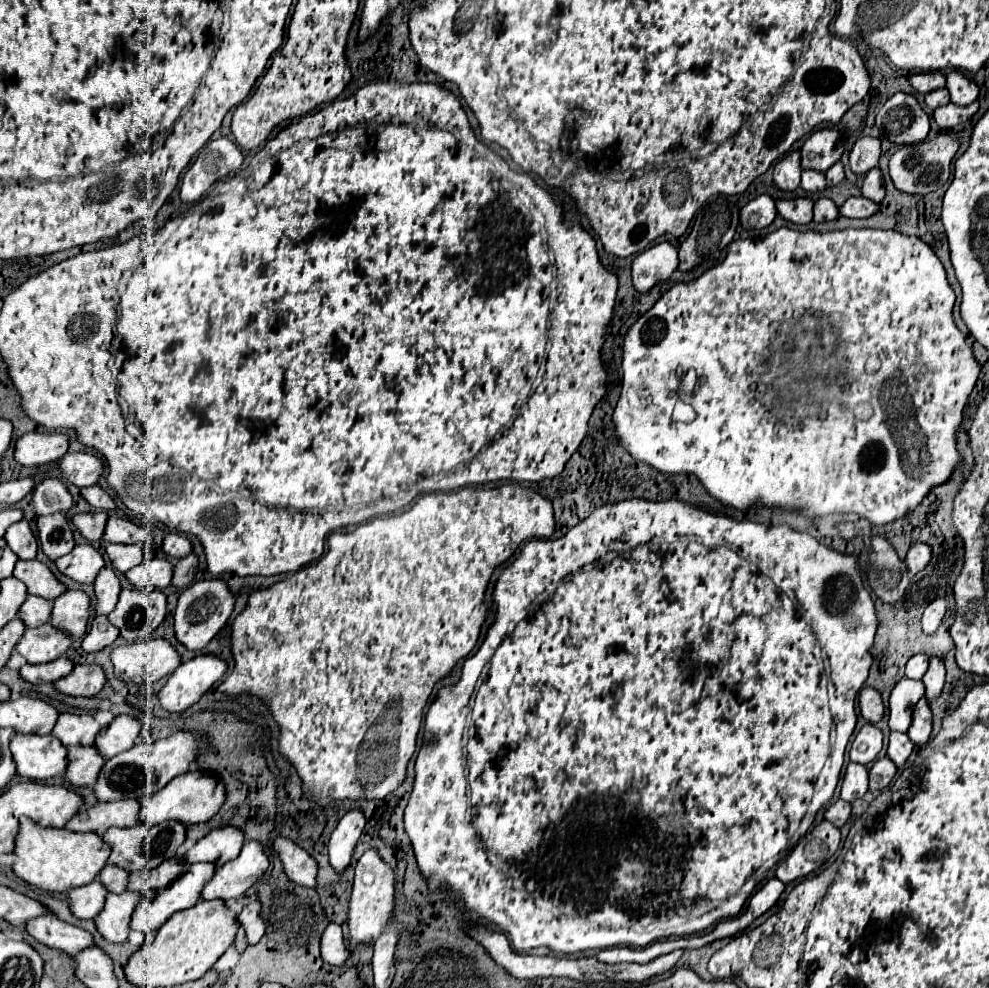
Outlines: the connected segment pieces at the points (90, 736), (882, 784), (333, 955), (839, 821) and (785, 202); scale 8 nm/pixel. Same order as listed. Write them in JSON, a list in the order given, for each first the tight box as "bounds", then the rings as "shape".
[{"bounds":[51,713,101,747],"shape":[[[63,713],[59,715],[59,721],[55,729],[51,731],[65,747],[71,745],[93,745],[101,725],[95,721],[93,715],[89,713]]]},{"bounds":[869,757,897,791],"shape":[[[889,757],[877,759],[869,769],[869,791],[883,791],[889,787],[891,779],[895,777],[897,767]]]},{"bounds":[321,923,353,965],"shape":[[[329,923],[325,929],[325,935],[321,937],[321,955],[331,965],[343,965],[353,957],[353,951],[343,939],[343,931],[337,923]]]},{"bounds":[825,799,851,827],"shape":[[[843,799],[831,803],[831,805],[825,809],[825,819],[831,821],[835,827],[843,827],[845,821],[849,819],[849,815],[851,815],[851,805],[849,805],[847,801],[843,801]]]},{"bounds":[777,197,813,225],"shape":[[[797,197],[797,199],[779,199],[777,211],[783,219],[805,225],[813,219],[813,199],[809,197]]]}]

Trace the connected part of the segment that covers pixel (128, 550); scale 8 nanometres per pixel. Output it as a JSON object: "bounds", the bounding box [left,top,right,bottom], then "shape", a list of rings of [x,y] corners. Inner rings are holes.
{"bounds":[107,545,151,573],"shape":[[[107,545],[107,555],[113,561],[113,569],[127,573],[131,567],[139,565],[151,549],[151,545]]]}

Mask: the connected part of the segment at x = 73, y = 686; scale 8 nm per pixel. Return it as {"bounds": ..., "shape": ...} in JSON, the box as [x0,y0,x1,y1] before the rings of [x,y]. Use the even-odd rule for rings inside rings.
{"bounds":[55,665,105,697],"shape":[[[75,665],[65,679],[55,681],[55,687],[65,695],[93,697],[105,687],[105,683],[105,671],[99,665]]]}

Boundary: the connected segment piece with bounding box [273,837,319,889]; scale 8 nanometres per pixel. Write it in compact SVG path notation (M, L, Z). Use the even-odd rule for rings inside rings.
M277 837L273 849L279 853L289 879L293 879L301 887L311 887L311 889L317 887L319 867L317 861L305 849L301 849L297 843L285 837Z

